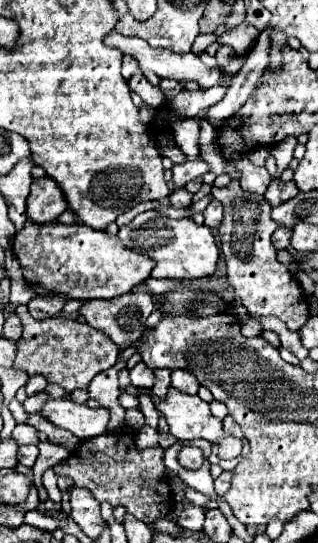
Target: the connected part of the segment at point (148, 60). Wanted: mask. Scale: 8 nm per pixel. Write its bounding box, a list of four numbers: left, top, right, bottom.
[104,31,232,89]

